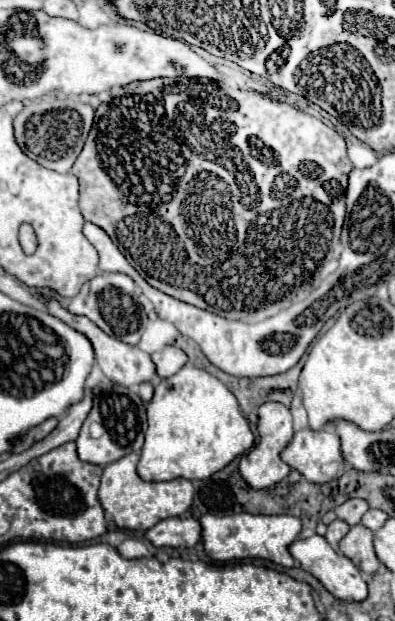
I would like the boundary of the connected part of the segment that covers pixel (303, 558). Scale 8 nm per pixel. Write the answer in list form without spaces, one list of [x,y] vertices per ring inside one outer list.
[[[314,535],[310,539],[298,539],[290,545],[290,553],[296,561],[300,561],[302,569],[308,571],[310,575],[314,575],[336,599],[340,601],[350,601],[350,603],[358,603],[358,601],[364,601],[368,597],[368,585],[366,581],[362,579],[358,567],[348,559],[344,557],[342,553],[336,553],[324,537],[320,535]]]

